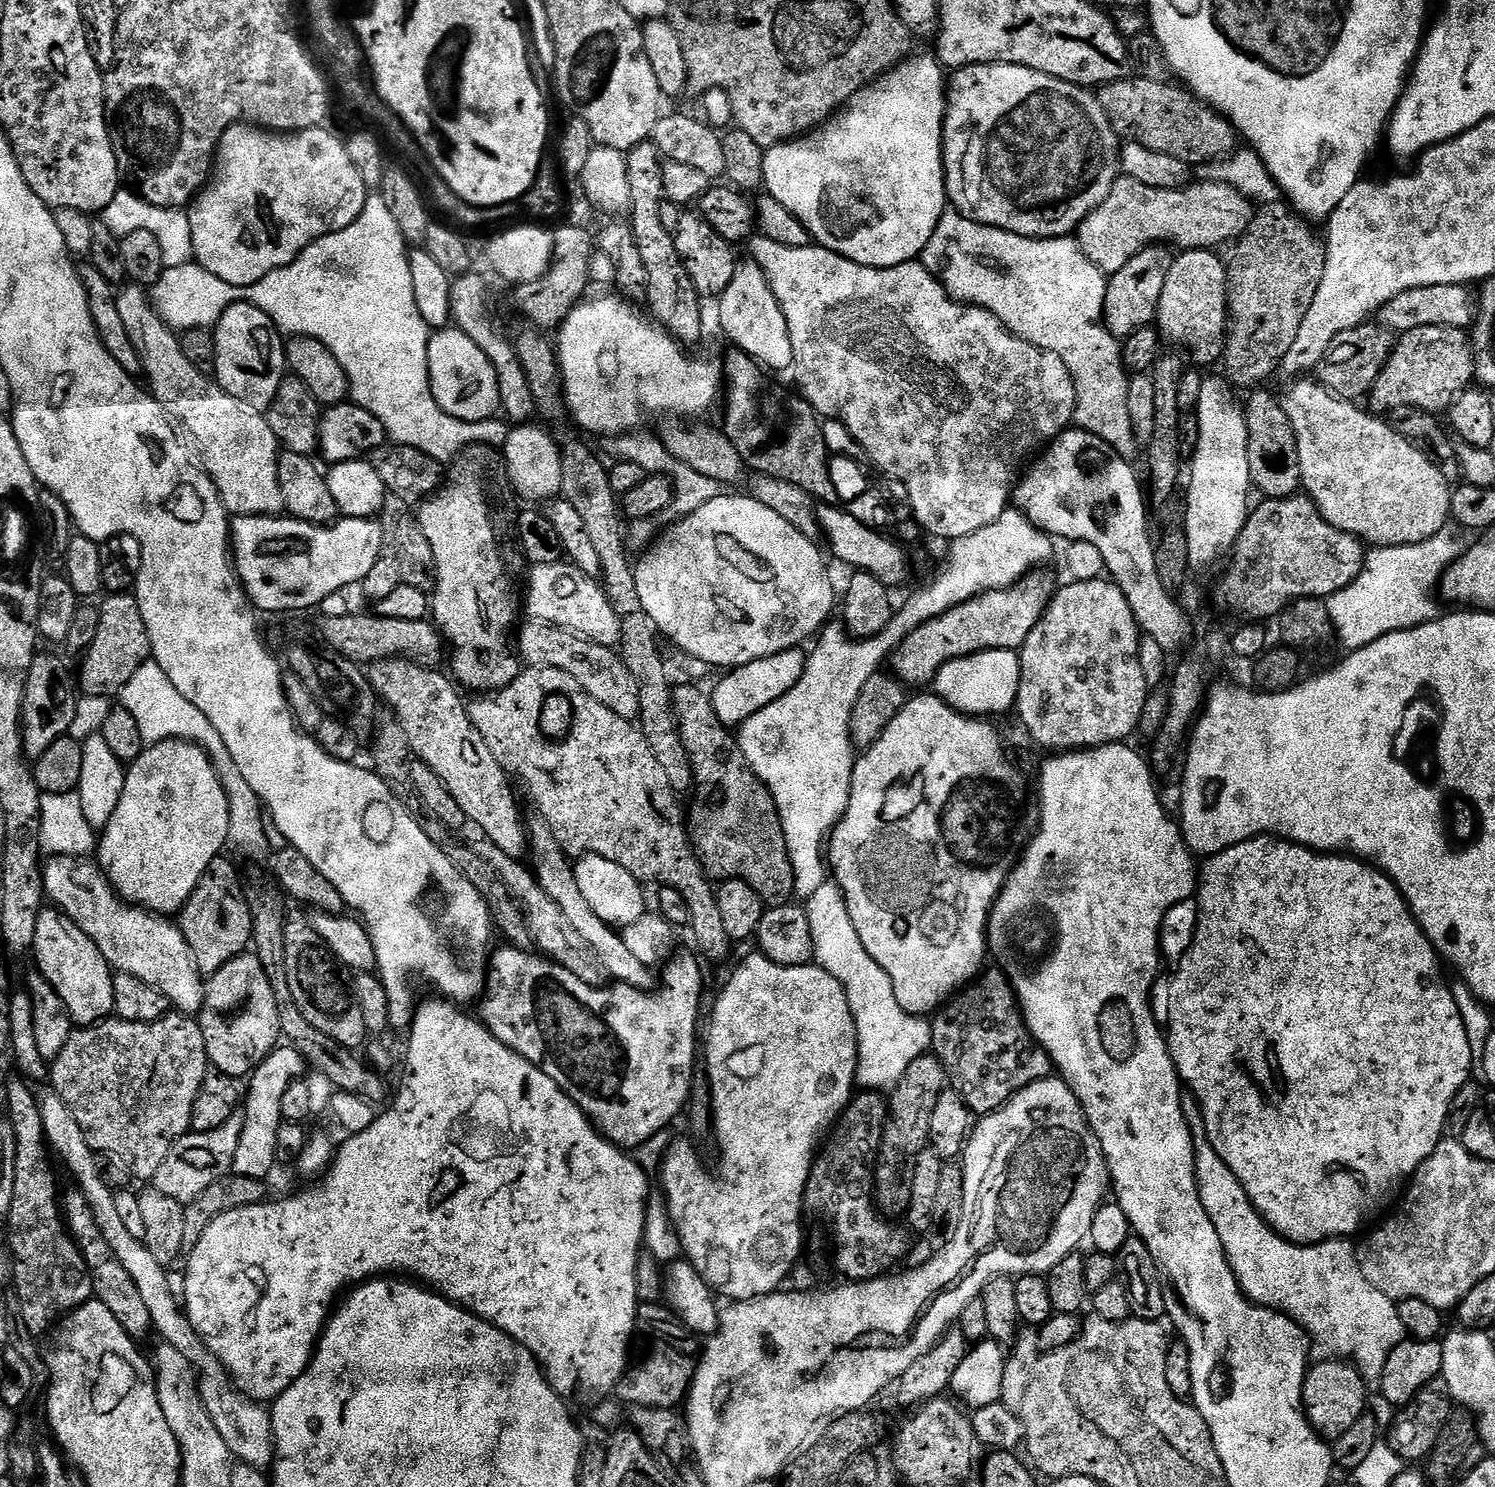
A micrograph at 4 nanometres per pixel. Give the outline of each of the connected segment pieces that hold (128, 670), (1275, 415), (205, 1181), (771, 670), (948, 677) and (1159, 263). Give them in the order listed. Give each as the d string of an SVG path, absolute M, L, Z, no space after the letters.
M108 594L103 598L104 604L99 605L98 638L94 638L88 651L83 653L80 676L78 672L78 688L88 696L115 697L124 689L126 682L138 674L140 667L149 663L152 643L146 622L142 622L142 610L135 595Z
M1256 390L1251 393L1252 396L1248 402L1243 405L1246 430L1249 431L1249 472L1252 479L1251 487L1261 497L1270 500L1285 500L1288 496L1297 495L1301 491L1300 467L1298 466L1298 446L1294 438L1294 426L1290 418L1286 418L1286 410L1279 399L1276 400L1268 390Z
M237 1110L222 1126L212 1132L192 1132L183 1136L166 1154L166 1162L158 1166L158 1174L154 1177L155 1191L174 1198L182 1205L188 1205L206 1186L218 1182L218 1178L232 1172L234 1154L238 1150L238 1142L244 1125L244 1113Z
M791 648L782 654L767 656L761 660L744 664L741 668L733 668L725 671L721 675L724 677L717 682L716 689L711 689L710 692L714 714L718 714L718 722L725 724L729 730L736 730L739 729L741 724L745 724L754 714L758 714L758 710L770 706L770 702L778 702L778 698L782 698L782 694L786 694L802 678L805 659L805 653L800 648Z
M989 650L976 652L961 660L951 660L942 666L934 681L934 692L955 712L963 712L973 718L996 718L992 716L1000 716L1003 712L1011 713L1015 709L1019 681L1019 655L1006 650Z
M1168 246L1144 248L1122 270L1111 273L1107 277L1108 289L1104 299L1104 325L1110 334L1123 338L1134 334L1134 330L1142 330L1155 325L1158 314L1158 298L1162 298L1162 286L1166 286L1166 274L1170 270L1174 252Z

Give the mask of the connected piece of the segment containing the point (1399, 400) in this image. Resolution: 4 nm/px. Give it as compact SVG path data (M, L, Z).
M1422 326L1403 333L1395 341L1390 358L1372 387L1371 407L1380 414L1388 414L1384 412L1392 412L1395 408L1444 414L1462 393L1468 391L1475 374L1472 341L1465 329Z

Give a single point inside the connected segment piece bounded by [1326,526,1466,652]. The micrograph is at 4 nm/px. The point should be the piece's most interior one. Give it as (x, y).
(1397, 589)

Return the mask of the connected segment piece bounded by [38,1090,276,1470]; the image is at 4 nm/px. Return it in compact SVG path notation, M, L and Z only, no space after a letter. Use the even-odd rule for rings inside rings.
M41 1091L38 1096L44 1139L48 1141L49 1149L55 1155L57 1152L72 1171L77 1182L75 1185L90 1202L90 1210L94 1210L94 1218L106 1242L110 1242L110 1250L114 1250L118 1262L126 1266L130 1278L138 1282L138 1291L142 1293L146 1307L150 1310L154 1332L161 1336L159 1339L163 1343L178 1350L178 1354L182 1354L182 1358L186 1358L186 1362L190 1362L190 1366L196 1371L198 1390L202 1394L202 1406L206 1406L206 1414L210 1414L210 1422L214 1422L218 1434L222 1434L226 1446L230 1446L233 1457L239 1463L248 1464L251 1468L271 1469L276 1459L276 1439L271 1411L261 1401L251 1400L249 1396L241 1396L236 1391L226 1366L222 1366L214 1350L206 1346L206 1342L188 1321L188 1313L184 1311L178 1299L177 1289L176 1292L172 1289L172 1280L168 1277L169 1269L162 1262L158 1262L154 1254L150 1254L150 1250L142 1240L133 1238L126 1231L126 1225L122 1223L118 1209L114 1206L116 1192L108 1188L106 1182L102 1182L102 1178L98 1178L96 1153L86 1142L86 1134L82 1134L82 1126L78 1126L78 1118L74 1118L70 1106L66 1106L66 1102L56 1091L47 1091L44 1093Z

